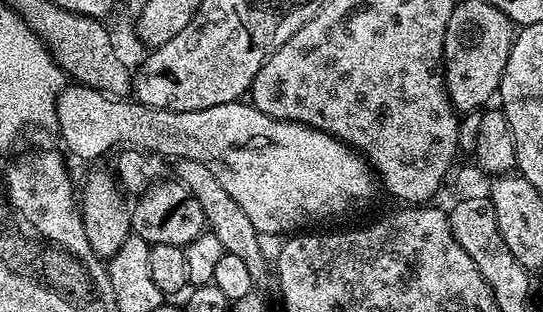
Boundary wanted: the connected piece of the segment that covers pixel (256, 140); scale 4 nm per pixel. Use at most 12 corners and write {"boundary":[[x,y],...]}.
{"boundary":[[58,94],[78,159],[200,161],[262,235],[372,198],[347,143],[246,101],[169,111]]}

